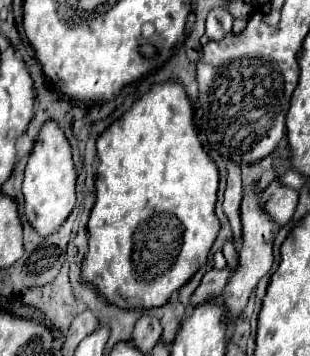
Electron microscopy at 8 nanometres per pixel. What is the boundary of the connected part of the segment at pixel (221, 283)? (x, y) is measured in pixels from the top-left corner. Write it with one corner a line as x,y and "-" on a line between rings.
211,269
211,271
207,271
201,279
201,285
195,289
195,293
191,297
191,305
199,305
199,303
203,303
211,297
221,297
223,287
225,287
229,277
231,277
229,269
221,269
221,271

